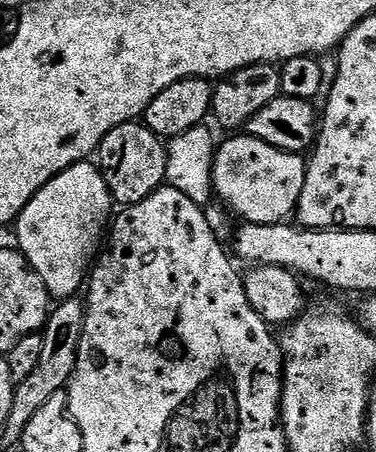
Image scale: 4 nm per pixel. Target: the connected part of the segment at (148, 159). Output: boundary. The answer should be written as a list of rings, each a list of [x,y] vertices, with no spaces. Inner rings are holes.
[[[142,122],[114,126],[114,130],[110,130],[106,138],[102,138],[98,149],[99,156],[100,173],[117,205],[137,204],[165,187],[168,178],[166,174],[168,149],[165,141],[153,134]]]

